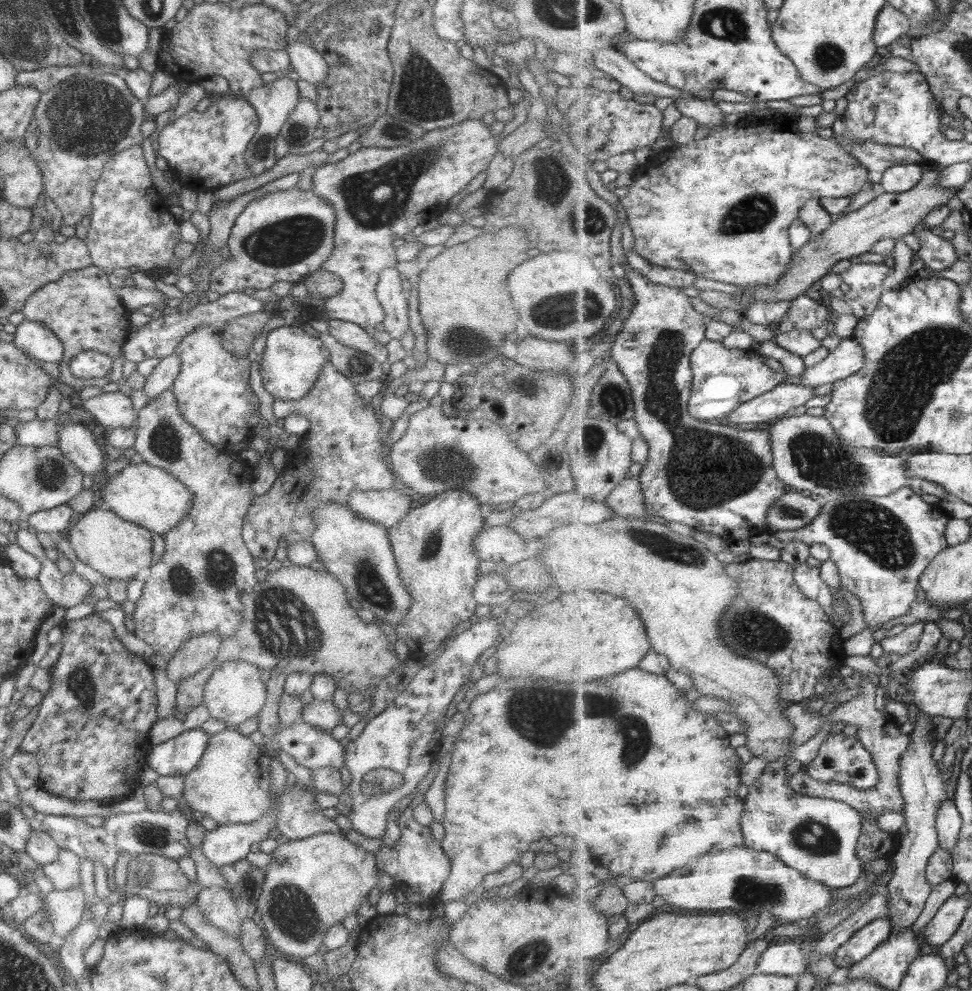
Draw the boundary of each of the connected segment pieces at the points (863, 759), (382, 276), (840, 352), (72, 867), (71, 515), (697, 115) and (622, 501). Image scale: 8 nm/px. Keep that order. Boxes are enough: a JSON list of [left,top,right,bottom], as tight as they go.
[[805,732,878,790],[375,268,409,340],[799,336,865,387],[42,849,80,890],[25,504,75,534],[674,97,725,131],[606,476,647,518]]

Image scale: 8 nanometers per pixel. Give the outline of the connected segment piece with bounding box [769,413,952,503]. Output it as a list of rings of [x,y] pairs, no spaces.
[[[804,413],[799,416],[781,417],[769,425],[772,434],[774,466],[779,478],[798,492],[812,493],[823,498],[826,503],[837,501],[837,498],[851,494],[867,494],[873,497],[887,497],[901,488],[911,488],[919,495],[935,495],[947,503],[952,501],[952,495],[944,486],[908,474],[908,462],[901,455],[887,454],[885,451],[848,445],[837,434],[832,422],[825,416],[811,416]]]

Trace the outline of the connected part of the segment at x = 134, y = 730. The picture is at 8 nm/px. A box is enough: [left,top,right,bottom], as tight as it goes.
[17,616,157,804]

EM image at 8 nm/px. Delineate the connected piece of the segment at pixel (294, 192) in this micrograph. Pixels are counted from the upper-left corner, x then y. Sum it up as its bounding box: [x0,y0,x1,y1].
[209,187,334,296]

